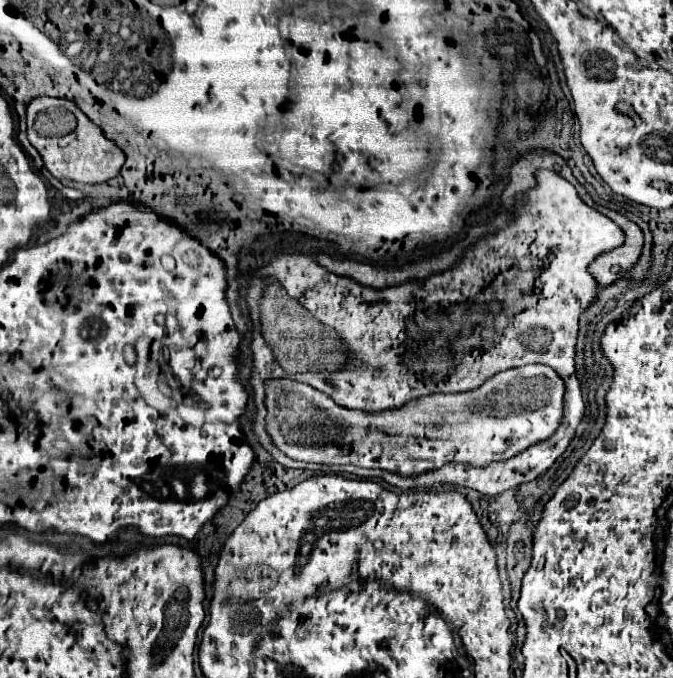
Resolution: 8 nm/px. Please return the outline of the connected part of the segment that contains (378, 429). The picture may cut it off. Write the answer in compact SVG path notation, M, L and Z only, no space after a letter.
M522 365L494 375L480 389L464 395L428 395L416 403L408 403L408 407L400 411L382 411L374 417L364 411L348 411L336 405L328 395L294 379L266 379L264 391L264 405L268 411L266 431L274 445L290 459L326 465L358 465L364 469L386 469L402 477L418 477L448 463L484 467L508 461L550 439L562 425L566 383L548 365Z

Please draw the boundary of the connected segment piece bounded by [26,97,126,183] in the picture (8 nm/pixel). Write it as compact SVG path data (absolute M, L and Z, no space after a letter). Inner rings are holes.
M36 97L28 109L28 139L30 143L40 151L42 159L44 159L44 165L46 169L56 177L56 179L74 179L74 181L80 181L80 183L104 183L112 177L116 177L126 161L126 153L108 137L104 137L102 129L92 123L82 111L80 107L70 101L70 99L56 99L56 97ZM48 107L66 107L68 111L72 111L78 119L78 125L74 129L74 133L78 135L78 141L72 141L70 145L66 147L60 147L60 139L58 137L40 137L36 131L34 131L34 119L38 115L38 111L44 111Z

